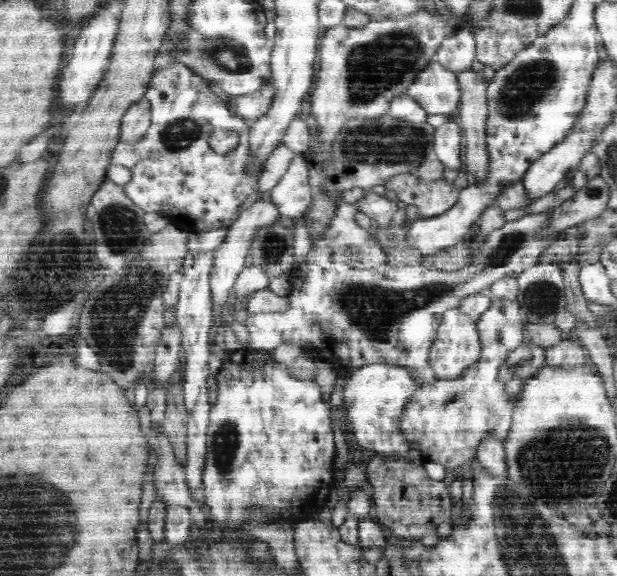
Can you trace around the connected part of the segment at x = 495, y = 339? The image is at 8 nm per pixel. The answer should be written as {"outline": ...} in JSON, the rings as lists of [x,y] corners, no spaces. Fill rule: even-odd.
{"outline":[[[502,298],[493,299],[492,304],[475,323],[481,343],[479,359],[474,364],[468,365],[454,378],[448,380],[437,378],[431,384],[420,384],[410,402],[403,408],[398,424],[407,442],[412,443],[420,450],[424,460],[439,462],[446,467],[446,470],[455,473],[463,473],[469,463],[477,458],[478,444],[481,444],[486,436],[495,436],[501,441],[509,436],[517,396],[515,400],[510,399],[506,393],[505,384],[499,382],[498,368],[506,362],[506,358],[512,350],[526,342],[524,329],[526,324],[522,320],[521,308],[517,301]]]}

